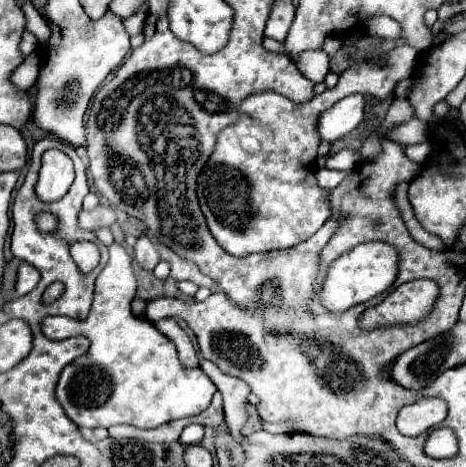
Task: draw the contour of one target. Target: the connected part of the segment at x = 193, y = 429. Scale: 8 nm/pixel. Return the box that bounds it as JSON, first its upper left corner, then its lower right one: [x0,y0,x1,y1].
[179,425,203,445]

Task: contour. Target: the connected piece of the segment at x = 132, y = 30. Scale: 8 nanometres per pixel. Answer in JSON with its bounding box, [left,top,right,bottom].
[123,13,147,35]

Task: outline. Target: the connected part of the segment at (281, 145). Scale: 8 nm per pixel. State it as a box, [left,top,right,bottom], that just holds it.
[199,45,419,257]

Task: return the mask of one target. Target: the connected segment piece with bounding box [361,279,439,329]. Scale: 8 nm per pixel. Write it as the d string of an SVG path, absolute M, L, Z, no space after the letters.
M415 279L409 283L403 283L395 291L387 295L387 299L365 311L361 319L363 329L377 329L385 325L397 325L397 323L413 323L421 321L435 303L437 297L437 285L429 279Z

